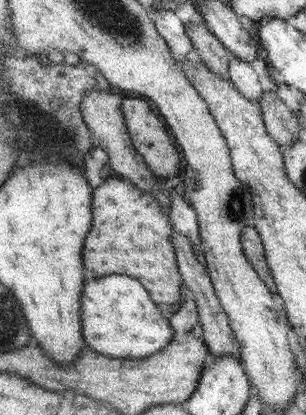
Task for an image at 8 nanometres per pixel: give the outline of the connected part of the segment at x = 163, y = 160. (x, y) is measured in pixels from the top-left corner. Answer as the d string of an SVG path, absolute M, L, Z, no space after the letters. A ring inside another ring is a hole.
M127 97L121 108L136 149L144 156L153 173L157 177L165 179L178 177L179 170L181 170L181 160L179 160L179 150L175 146L176 138L169 134L169 126L165 124L162 114L155 112L151 108L151 103L141 100L141 98Z

